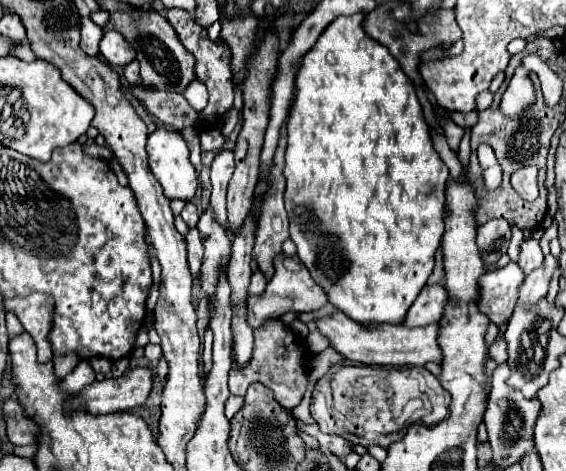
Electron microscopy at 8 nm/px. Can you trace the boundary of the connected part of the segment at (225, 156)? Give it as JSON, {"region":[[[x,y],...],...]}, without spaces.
{"region":[[[220,151],[214,157],[212,163],[212,197],[210,197],[210,205],[218,217],[218,221],[226,227],[226,189],[228,189],[228,181],[232,179],[234,173],[234,155],[230,151]]]}

